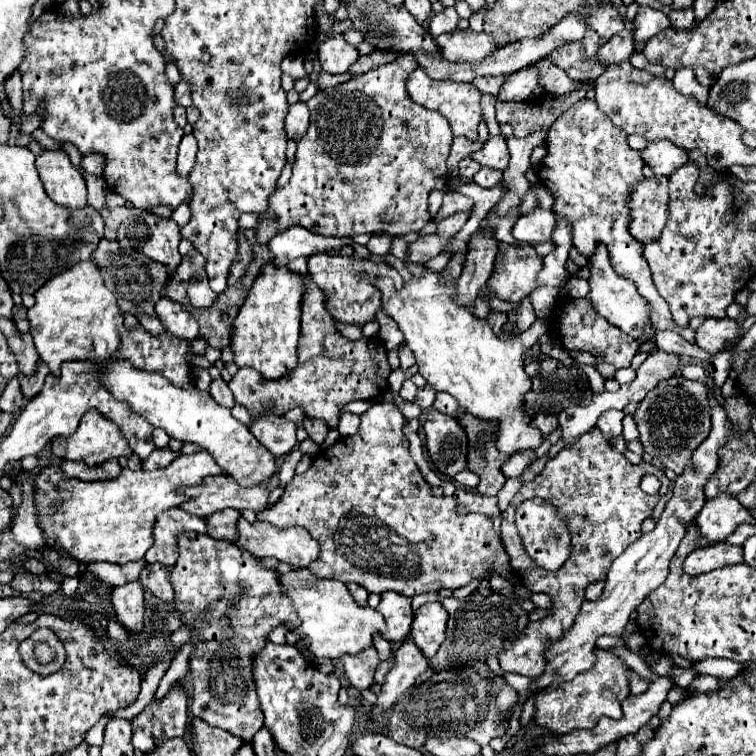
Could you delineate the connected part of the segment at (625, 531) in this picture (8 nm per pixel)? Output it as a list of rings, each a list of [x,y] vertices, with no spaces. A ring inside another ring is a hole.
[[[594,427],[584,433],[580,441],[572,445],[572,449],[562,449],[556,457],[552,457],[544,471],[536,475],[534,483],[524,485],[502,513],[502,543],[512,557],[512,569],[516,571],[520,583],[532,593],[546,593],[552,599],[550,613],[544,619],[530,622],[524,633],[512,643],[510,649],[498,653],[500,669],[508,673],[526,675],[538,679],[544,671],[544,645],[562,637],[574,623],[574,617],[584,603],[584,589],[590,583],[604,581],[612,561],[642,535],[640,525],[644,519],[652,515],[658,499],[668,491],[668,477],[662,469],[652,465],[632,465],[620,451],[616,451],[610,441]],[[578,453],[584,453],[578,457]],[[654,473],[662,481],[662,489],[658,495],[646,495],[640,489],[640,481],[644,475]],[[526,499],[546,499],[556,505],[556,509],[565,516],[568,529],[572,533],[572,553],[568,561],[558,571],[547,571],[535,564],[524,551],[522,539],[514,526],[514,509]]]

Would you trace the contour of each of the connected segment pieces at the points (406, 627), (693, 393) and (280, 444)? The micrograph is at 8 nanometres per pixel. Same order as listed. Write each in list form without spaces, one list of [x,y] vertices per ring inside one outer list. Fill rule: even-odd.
[[[388,591],[382,595],[380,605],[376,607],[384,619],[386,619],[386,629],[382,633],[384,639],[388,639],[390,643],[402,643],[408,635],[410,635],[410,627],[412,627],[412,609],[410,609],[412,599],[396,593],[396,591]]]
[[[680,375],[670,377],[670,381],[660,381],[660,385],[648,393],[638,411],[632,415],[644,451],[652,457],[658,457],[666,469],[672,469],[676,475],[692,469],[692,453],[710,433],[710,409],[708,409],[708,387],[700,381],[688,381]]]
[[[264,415],[260,419],[254,419],[250,431],[276,457],[290,453],[298,445],[296,423],[286,421],[278,415]]]

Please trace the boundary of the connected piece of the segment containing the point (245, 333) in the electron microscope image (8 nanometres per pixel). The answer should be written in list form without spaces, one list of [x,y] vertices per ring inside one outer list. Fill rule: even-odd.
[[[272,263],[260,271],[256,285],[252,285],[234,321],[232,351],[238,367],[252,367],[266,379],[280,379],[296,367],[304,293],[306,285],[300,273],[290,271],[288,267],[276,267]]]

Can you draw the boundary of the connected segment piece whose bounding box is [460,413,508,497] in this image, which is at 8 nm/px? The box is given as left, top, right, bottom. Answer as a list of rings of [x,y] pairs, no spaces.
[[[466,413],[462,415],[460,425],[468,435],[468,469],[480,477],[476,491],[492,497],[506,483],[500,467],[508,459],[496,449],[496,423],[476,421],[476,417]]]

